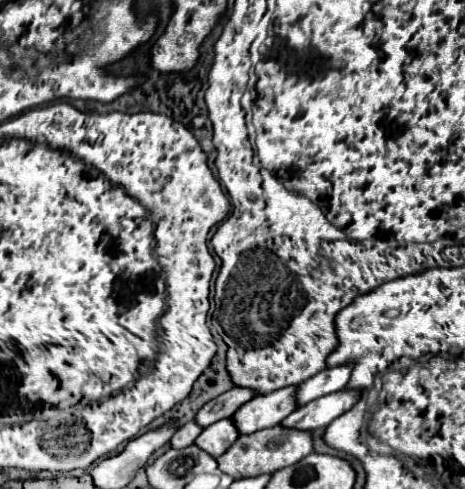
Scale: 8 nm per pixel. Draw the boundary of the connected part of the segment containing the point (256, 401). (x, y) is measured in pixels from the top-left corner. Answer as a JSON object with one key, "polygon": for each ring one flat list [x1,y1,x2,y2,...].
{"polygon":[[288,386,286,390,276,390,274,394,262,394,246,402,236,414,234,422,240,434,252,434,256,430,264,430,276,426,288,414,298,408,298,386]]}

